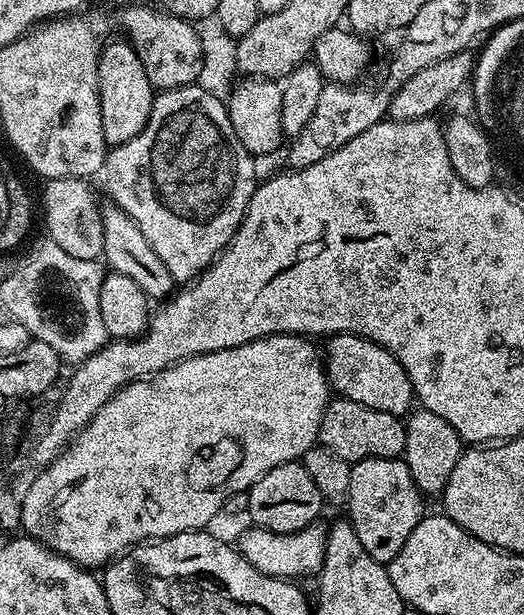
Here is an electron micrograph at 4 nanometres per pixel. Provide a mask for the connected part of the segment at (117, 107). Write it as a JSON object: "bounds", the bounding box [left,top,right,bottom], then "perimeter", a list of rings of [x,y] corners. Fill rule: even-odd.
{"bounds":[96,39,156,146],"perimeter":[[[127,39],[112,40],[103,45],[96,63],[96,85],[100,91],[100,113],[102,114],[102,134],[105,145],[115,146],[130,142],[146,126],[150,118],[156,92],[150,78],[142,66],[142,58]]]}

